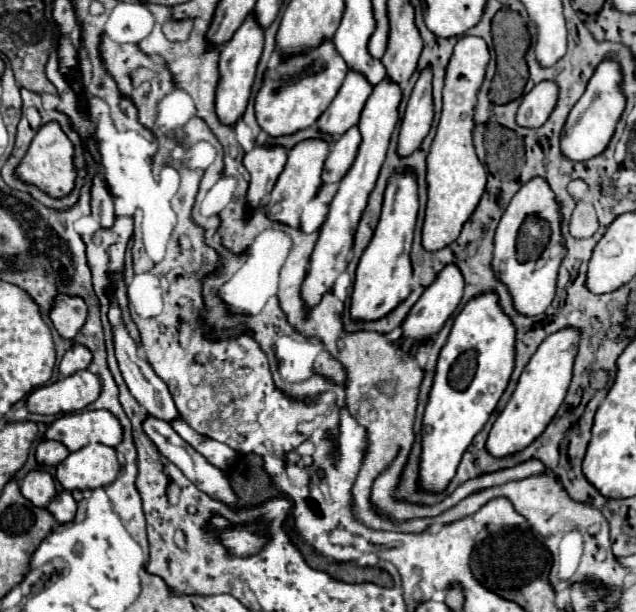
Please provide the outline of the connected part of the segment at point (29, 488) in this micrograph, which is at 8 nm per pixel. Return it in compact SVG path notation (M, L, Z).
M35 469L29 471L21 483L21 493L39 507L47 507L51 497L57 493L57 483L55 477L47 469Z

